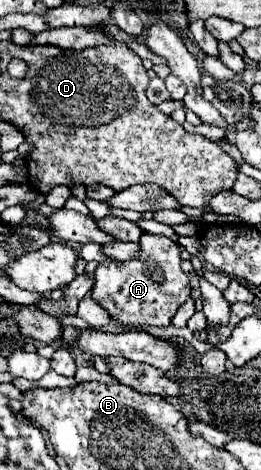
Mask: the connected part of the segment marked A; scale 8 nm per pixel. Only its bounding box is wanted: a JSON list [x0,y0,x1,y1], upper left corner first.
[90,234,190,328]

